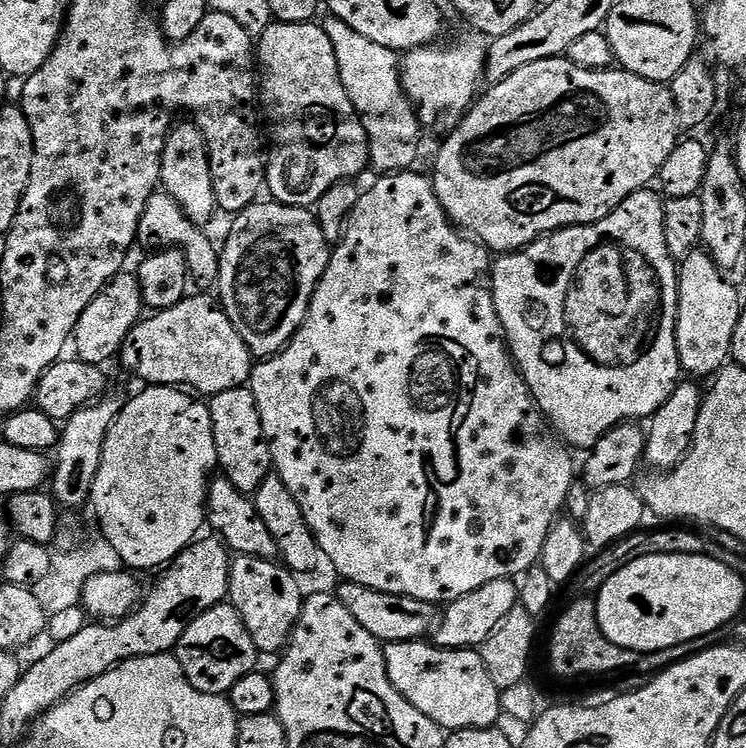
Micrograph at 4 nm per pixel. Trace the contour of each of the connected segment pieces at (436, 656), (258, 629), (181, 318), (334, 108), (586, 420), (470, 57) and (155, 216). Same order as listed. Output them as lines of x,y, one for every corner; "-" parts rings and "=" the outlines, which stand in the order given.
393,640
385,643
383,649
386,674
394,690
398,690
414,710
422,710
422,714
440,728
457,732
463,728
499,725
501,689
490,682
490,674
486,674
479,651
438,648
435,643
420,640
=
237,555
232,561
228,579
228,595
232,607
238,610
257,653
283,653
292,639
292,631
304,608
305,597
300,596
300,584
295,575
276,560
=
208,294
185,295
174,306
159,309
152,317
141,319
133,326
126,342
120,347
119,363
124,363
130,371
148,386
171,386
191,390
204,398
222,394
222,390
245,387
251,381
254,367
252,351
246,346
242,334
234,330
234,322
224,313
223,307
=
273,22
269,28
258,38
258,100
262,105
262,112
268,115
266,128
272,131
272,144
276,149
269,151
266,156
266,192
275,203
289,204
295,208
311,209
330,190
330,186
340,184
343,180
355,181
356,176
360,176
369,167
368,158
368,138
366,130
363,129
362,122
355,112
354,104
347,97
346,90
340,81
338,62
335,60
334,46
331,45
330,38
324,32
319,23
309,22
307,24
282,24
=
641,190
630,194
620,205
606,218
602,218
596,224
575,224
573,228
561,228
558,232
550,232
546,236
534,241
526,248
520,249
518,252
510,252
499,257
500,260
491,265
490,268
490,287
492,289
492,297
494,298
494,306
498,318
504,327
504,335
508,341
509,349
512,353
513,360
516,361
516,367
520,370
520,375
523,376
526,386
532,391
532,396
536,400
536,405
540,407
540,411
544,413
544,417
548,419
549,424
562,437
565,444
571,446
573,449
584,448
583,450
591,450
609,430
616,427
618,424
626,424
629,422
644,422
647,421
659,408
662,402
666,402
666,398
670,398
670,394
675,390
677,384
682,380
682,369
680,366
680,359
678,358
678,346
676,345
676,315
678,314
678,286
680,281
678,279
678,264
672,259
670,250
666,250
666,234
664,233
664,200
661,199
655,191
=
464,40
457,48
429,46
403,53
400,80
405,96
415,105
416,116
425,133
437,132
440,138
447,136
459,126
460,119
477,99
476,87
485,79
488,53
485,45
476,40
=
158,190
147,200
146,210
143,211
142,220
139,222
139,234
137,241
140,246
144,246
146,250
163,250
169,247
179,247
187,258
188,273
192,279
193,285
200,290
208,290
219,281
220,277
220,255
219,249
213,242
203,233
204,230
193,223
185,214
178,202
174,198
162,191

